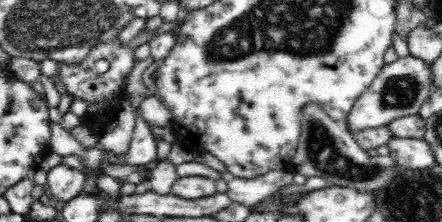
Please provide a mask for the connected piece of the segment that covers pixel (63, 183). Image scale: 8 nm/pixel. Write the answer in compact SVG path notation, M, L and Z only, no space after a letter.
M62 163L47 173L47 182L56 201L68 202L83 191L85 174Z

